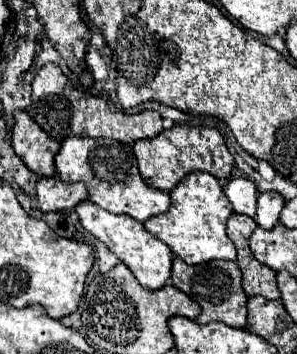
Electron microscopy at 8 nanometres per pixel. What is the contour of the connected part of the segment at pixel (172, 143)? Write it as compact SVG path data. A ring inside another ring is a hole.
M173 125L157 137L135 141L133 151L145 183L163 191L171 191L191 171L207 171L217 179L229 179L233 169L233 155L227 151L221 133L211 127Z

